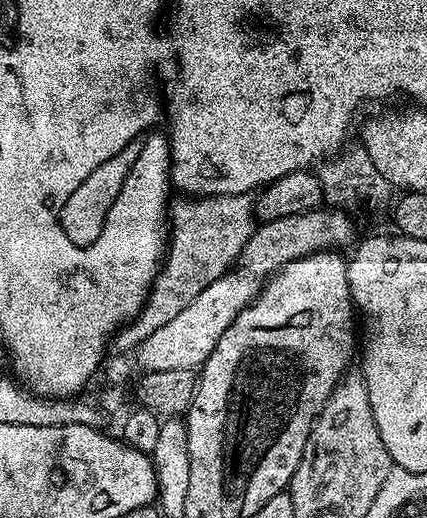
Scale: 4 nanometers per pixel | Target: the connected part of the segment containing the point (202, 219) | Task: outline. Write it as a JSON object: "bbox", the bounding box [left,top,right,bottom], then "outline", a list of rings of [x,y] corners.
{"bbox":[113,196,257,353],"outline":[[[215,196],[179,199],[170,206],[169,209],[169,240],[165,251],[164,260],[160,266],[158,275],[155,277],[154,283],[151,285],[151,290],[147,294],[147,301],[143,305],[143,309],[138,316],[127,326],[116,332],[113,343],[118,347],[116,349],[121,353],[134,352],[141,342],[153,335],[154,331],[160,329],[169,323],[170,320],[178,314],[185,311],[201,291],[205,287],[209,287],[210,283],[215,282],[218,278],[223,277],[223,274],[228,272],[238,260],[241,251],[245,244],[255,234],[257,228],[257,218],[255,215],[255,200],[254,198],[246,198],[245,217],[239,217],[243,213],[243,209],[239,206],[240,200],[233,196]]]}

